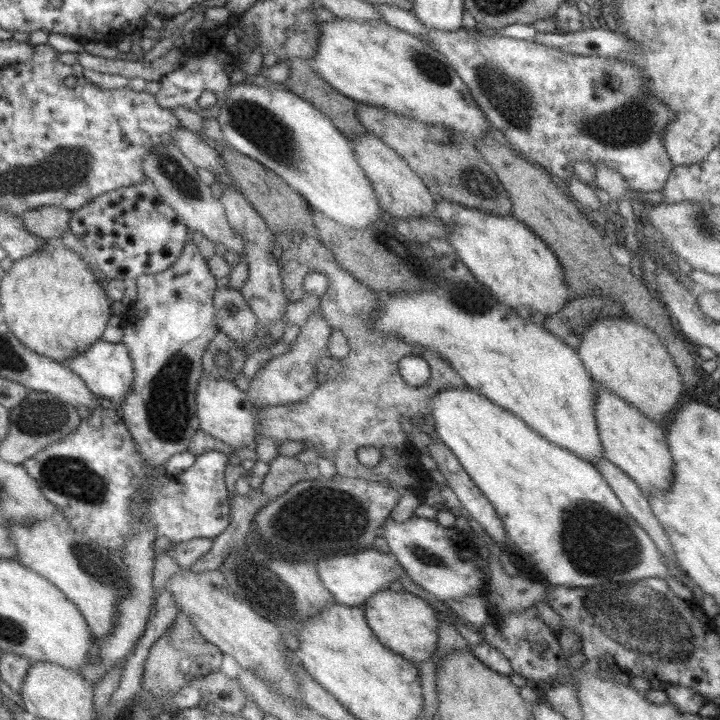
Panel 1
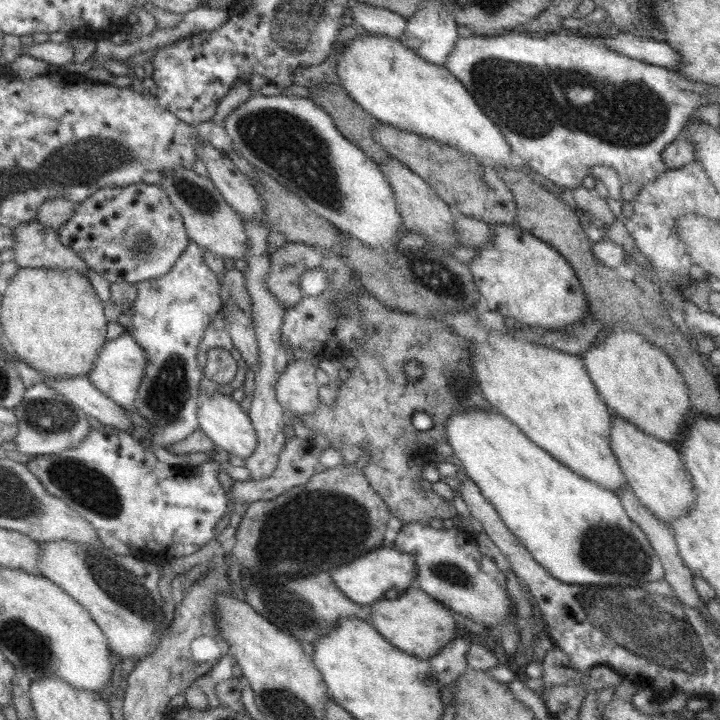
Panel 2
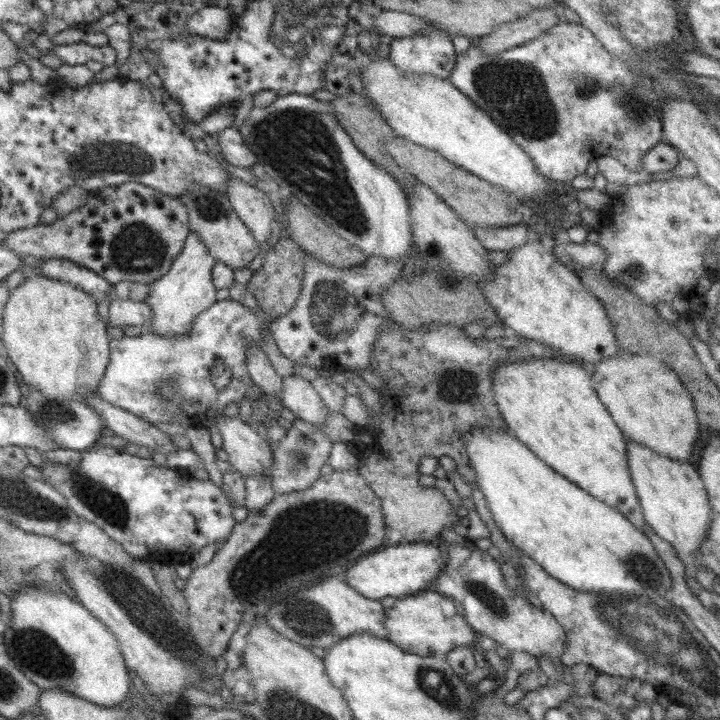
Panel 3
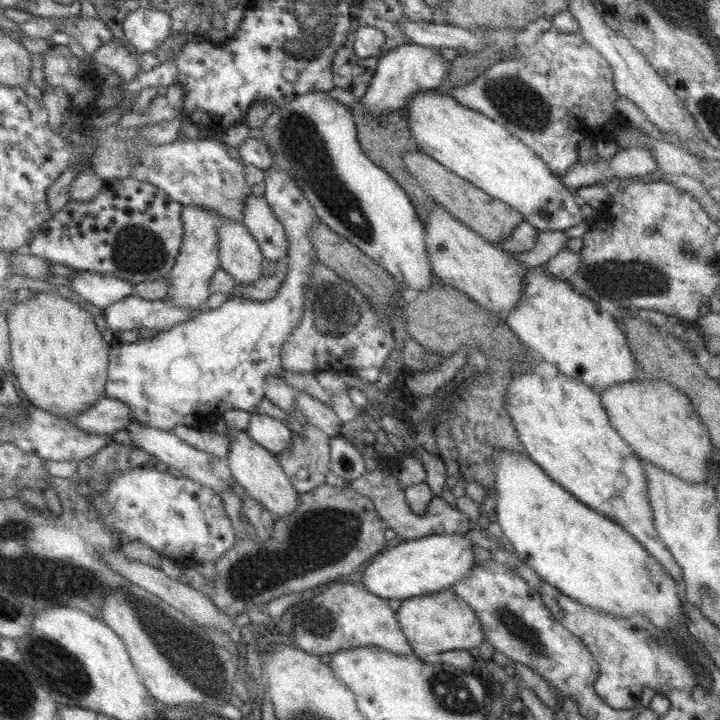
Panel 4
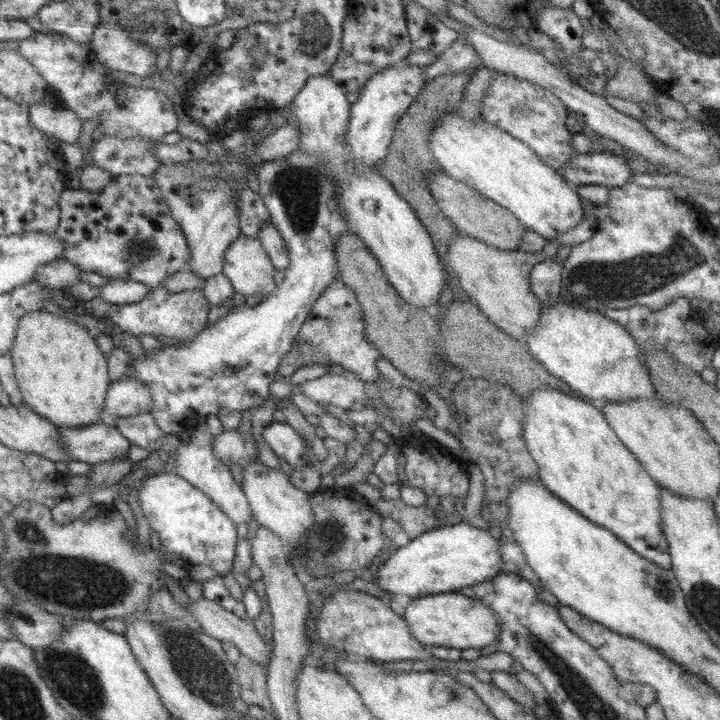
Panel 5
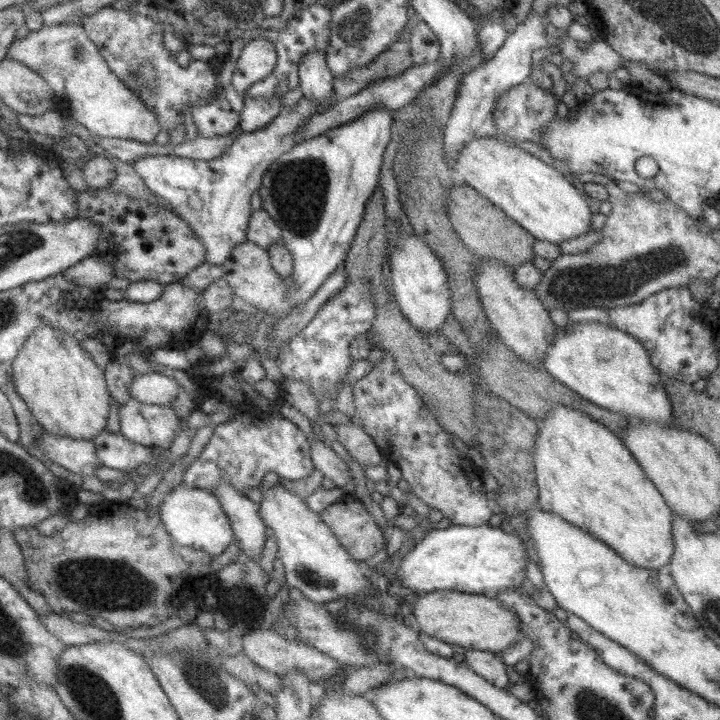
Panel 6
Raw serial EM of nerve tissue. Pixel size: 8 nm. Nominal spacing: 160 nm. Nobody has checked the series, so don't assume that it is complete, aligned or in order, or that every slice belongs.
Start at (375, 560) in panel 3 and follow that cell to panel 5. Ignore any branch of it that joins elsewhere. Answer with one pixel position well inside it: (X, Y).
(448, 559)

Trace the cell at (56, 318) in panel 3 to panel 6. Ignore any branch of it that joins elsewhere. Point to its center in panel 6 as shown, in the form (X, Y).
(67, 394)

